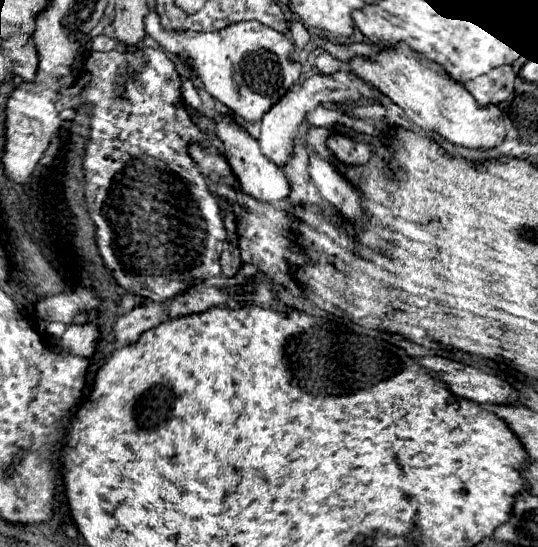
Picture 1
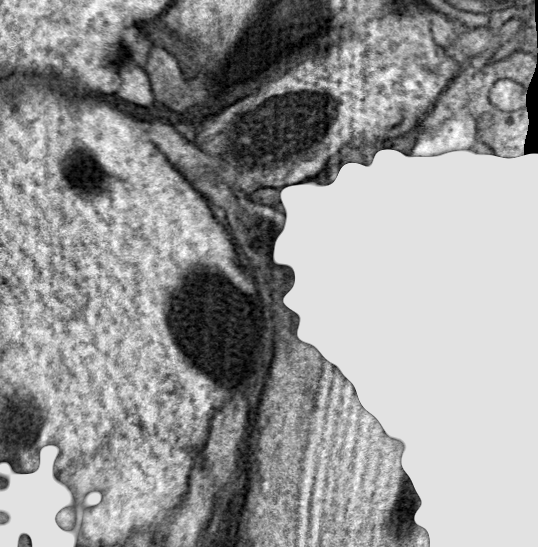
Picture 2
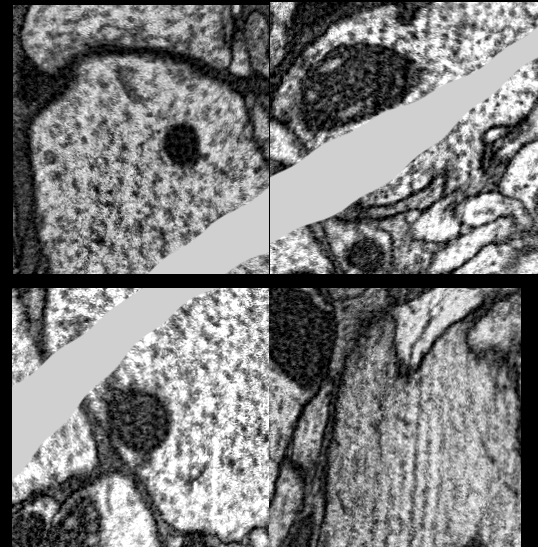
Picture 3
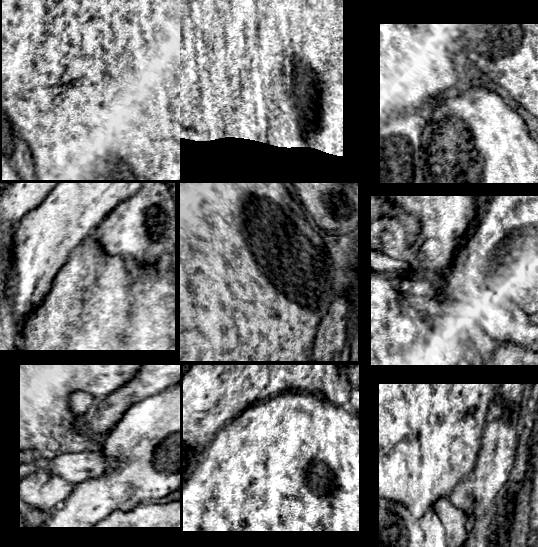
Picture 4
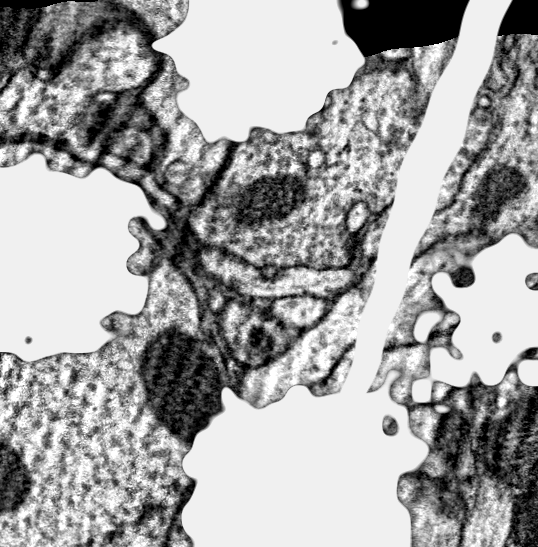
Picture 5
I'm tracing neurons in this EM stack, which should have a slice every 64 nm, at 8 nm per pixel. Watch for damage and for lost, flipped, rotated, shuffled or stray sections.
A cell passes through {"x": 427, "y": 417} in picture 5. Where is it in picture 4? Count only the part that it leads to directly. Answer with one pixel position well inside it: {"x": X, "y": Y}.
{"x": 144, "y": 223}

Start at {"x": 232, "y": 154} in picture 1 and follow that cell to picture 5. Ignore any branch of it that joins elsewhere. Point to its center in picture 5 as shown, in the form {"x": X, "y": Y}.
{"x": 303, "y": 311}

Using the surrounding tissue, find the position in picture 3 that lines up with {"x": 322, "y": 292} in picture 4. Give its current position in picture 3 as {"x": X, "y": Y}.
{"x": 316, "y": 359}

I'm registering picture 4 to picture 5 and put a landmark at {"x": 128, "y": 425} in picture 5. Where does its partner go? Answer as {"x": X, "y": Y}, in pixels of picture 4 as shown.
{"x": 243, "y": 287}

